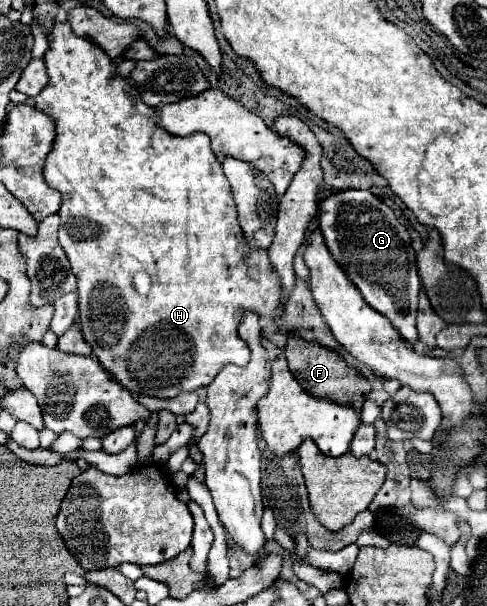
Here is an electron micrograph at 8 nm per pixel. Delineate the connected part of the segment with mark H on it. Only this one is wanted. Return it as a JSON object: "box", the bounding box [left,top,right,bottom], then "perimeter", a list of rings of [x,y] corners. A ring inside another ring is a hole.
{"box":[35,23,283,397],"perimeter":[[[53,23],[51,29],[51,45],[45,53],[45,67],[49,77],[49,87],[45,87],[35,97],[35,107],[41,113],[47,113],[55,119],[55,141],[51,147],[51,153],[45,159],[43,175],[47,185],[57,189],[63,195],[63,203],[59,209],[61,217],[61,229],[59,229],[59,243],[65,249],[73,273],[79,277],[77,295],[79,295],[79,315],[81,315],[81,331],[85,341],[93,347],[93,355],[101,361],[101,365],[115,373],[119,383],[133,391],[135,395],[149,395],[149,397],[177,397],[183,391],[195,391],[199,387],[209,385],[215,375],[227,365],[247,365],[249,363],[249,349],[245,347],[245,341],[237,335],[237,325],[245,311],[253,311],[255,315],[269,315],[269,317],[281,317],[283,311],[281,303],[281,281],[277,271],[271,267],[269,255],[265,249],[251,249],[243,241],[243,231],[239,229],[235,203],[231,197],[231,189],[227,185],[227,177],[221,169],[221,163],[217,161],[215,153],[211,153],[210,138],[202,132],[186,137],[171,137],[165,129],[159,129],[155,117],[159,117],[157,109],[143,103],[139,97],[139,91],[131,85],[129,77],[117,79],[117,63],[113,63],[107,53],[95,45],[89,37],[79,37],[73,33],[73,29],[67,23]],[[183,253],[203,253],[203,257],[183,257]],[[139,273],[147,273],[151,277],[151,285],[139,287],[135,277]],[[103,289],[115,289],[113,295],[101,295]]]}

